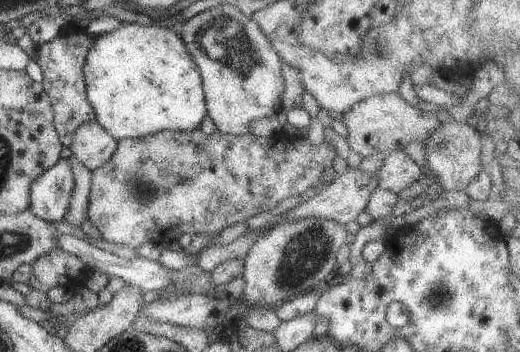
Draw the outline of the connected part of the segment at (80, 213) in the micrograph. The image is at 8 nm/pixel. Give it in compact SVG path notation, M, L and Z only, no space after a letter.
M67 154L67 159L71 164L75 178L75 187L70 199L70 206L64 221L67 221L74 228L80 228L80 225L88 219L89 216L89 199L91 194L92 173L77 161L76 157Z

